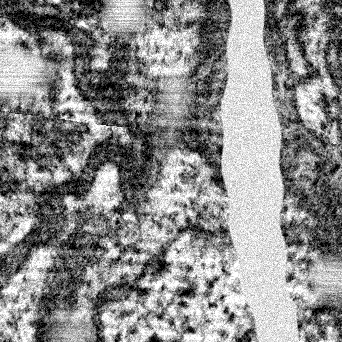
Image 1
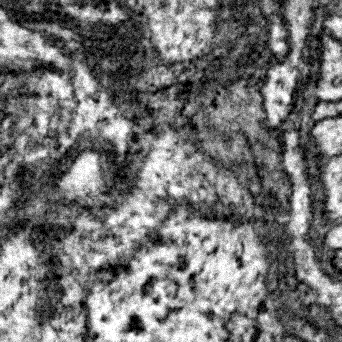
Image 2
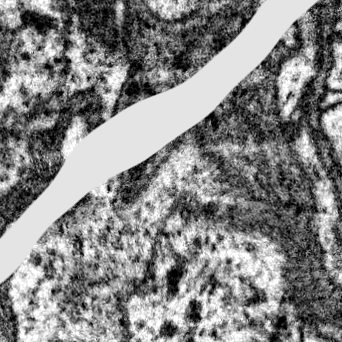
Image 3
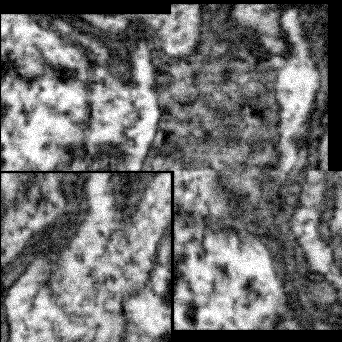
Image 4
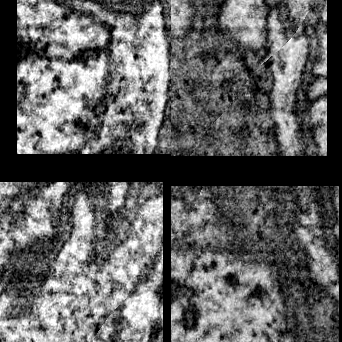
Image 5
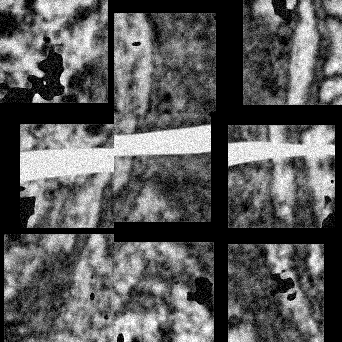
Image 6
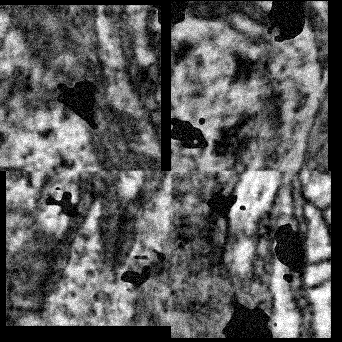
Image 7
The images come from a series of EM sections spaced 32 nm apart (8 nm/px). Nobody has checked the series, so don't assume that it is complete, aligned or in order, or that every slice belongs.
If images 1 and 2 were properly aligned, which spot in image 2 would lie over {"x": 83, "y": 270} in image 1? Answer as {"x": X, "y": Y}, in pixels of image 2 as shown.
{"x": 64, "y": 253}

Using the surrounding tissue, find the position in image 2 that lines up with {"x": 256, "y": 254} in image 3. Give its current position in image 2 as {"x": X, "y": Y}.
{"x": 240, "y": 263}

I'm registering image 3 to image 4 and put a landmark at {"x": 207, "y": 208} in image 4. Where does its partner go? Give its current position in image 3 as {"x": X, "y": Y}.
{"x": 209, "y": 210}

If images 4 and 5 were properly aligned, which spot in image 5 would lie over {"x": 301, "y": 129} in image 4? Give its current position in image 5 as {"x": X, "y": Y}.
{"x": 293, "y": 101}

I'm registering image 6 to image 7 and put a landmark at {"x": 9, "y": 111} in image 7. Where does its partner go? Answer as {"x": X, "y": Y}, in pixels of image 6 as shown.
{"x": 171, "y": 309}

